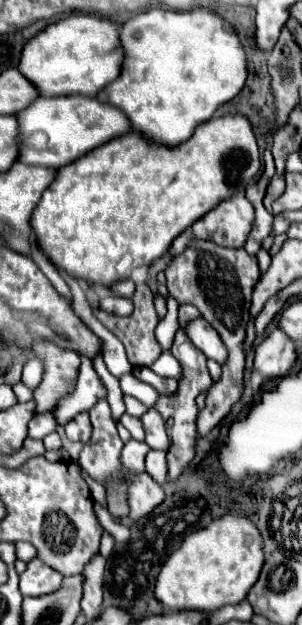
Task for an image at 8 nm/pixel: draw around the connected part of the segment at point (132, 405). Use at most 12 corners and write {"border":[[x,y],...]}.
{"border":[[123,394],[126,411],[141,418],[147,406],[132,396]]}

